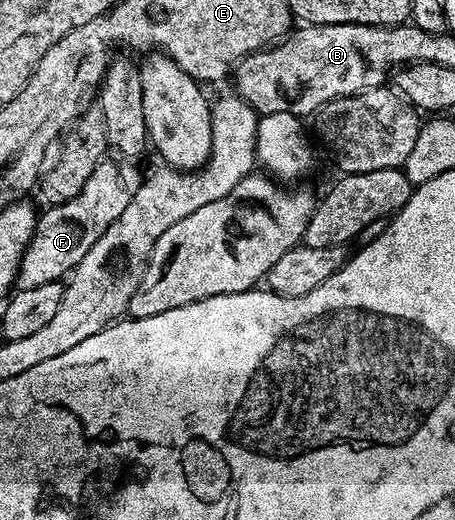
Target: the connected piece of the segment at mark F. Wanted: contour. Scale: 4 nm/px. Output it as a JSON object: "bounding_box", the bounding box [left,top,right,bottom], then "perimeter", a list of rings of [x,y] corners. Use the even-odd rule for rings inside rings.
{"bounding_box":[16,162,141,290],"perimeter":[[[101,162],[96,167],[78,198],[45,207],[45,212],[39,213],[36,233],[32,235],[16,275],[16,288],[31,290],[33,286],[42,286],[42,282],[63,281],[74,270],[74,266],[86,258],[90,246],[94,246],[94,242],[106,234],[110,222],[116,221],[122,215],[122,210],[130,206],[130,198],[134,198],[141,186],[141,173],[131,172],[128,168],[120,172],[118,165],[108,163]]]}

